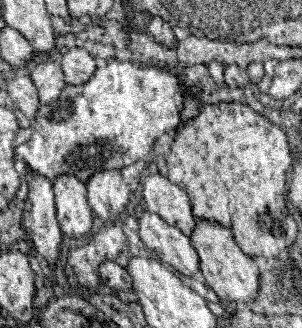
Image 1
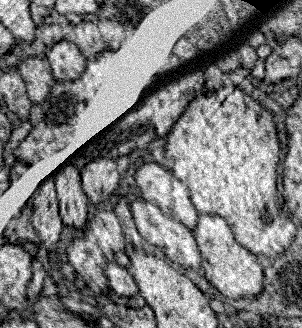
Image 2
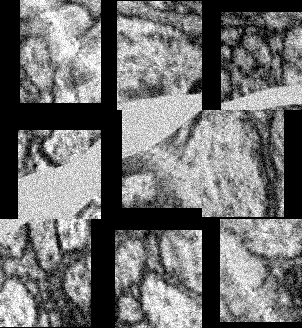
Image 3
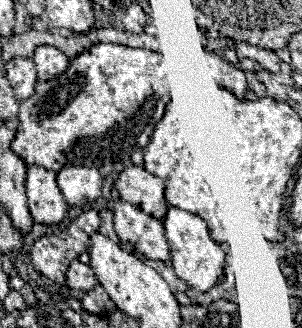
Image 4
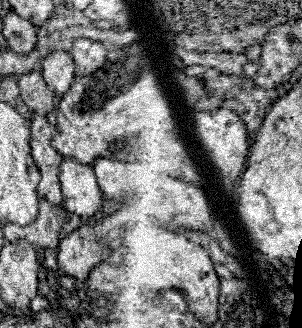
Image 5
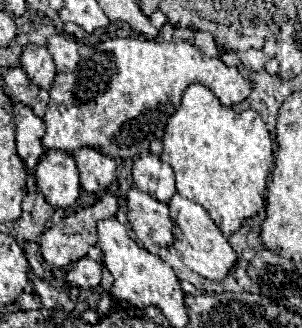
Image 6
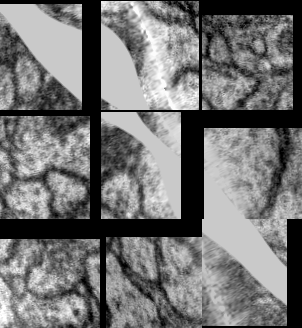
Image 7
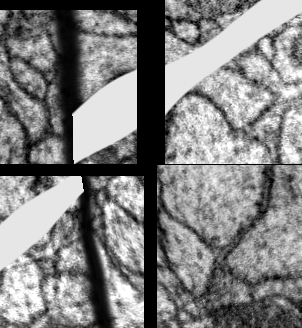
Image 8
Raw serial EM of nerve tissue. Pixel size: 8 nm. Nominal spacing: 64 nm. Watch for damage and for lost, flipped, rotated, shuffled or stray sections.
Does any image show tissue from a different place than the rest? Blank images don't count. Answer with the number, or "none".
none

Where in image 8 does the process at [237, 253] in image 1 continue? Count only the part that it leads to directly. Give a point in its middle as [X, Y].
[192, 261]

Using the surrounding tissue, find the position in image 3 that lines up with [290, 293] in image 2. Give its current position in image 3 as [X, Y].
[297, 288]

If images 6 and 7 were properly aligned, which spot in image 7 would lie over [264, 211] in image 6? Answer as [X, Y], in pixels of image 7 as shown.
[270, 215]

